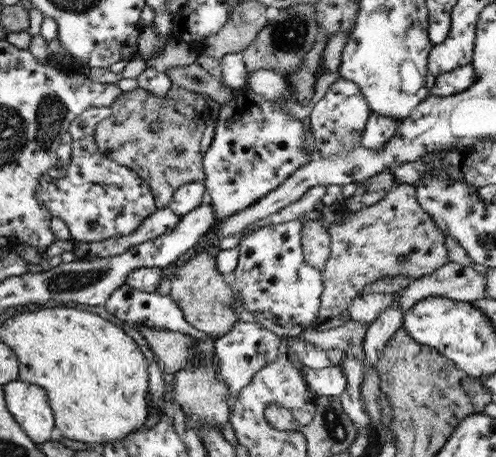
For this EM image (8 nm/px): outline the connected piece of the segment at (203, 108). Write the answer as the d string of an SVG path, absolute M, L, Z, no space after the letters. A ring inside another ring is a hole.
M172 86L166 97L154 95L142 88L122 91L122 95L111 106L112 114L101 120L96 126L94 142L103 155L114 162L132 167L150 184L156 198L157 209L168 206L176 190L188 182L203 182L203 156L200 151L200 140L206 130L206 120L210 118L209 109L201 93L190 92L184 88ZM160 122L160 129L152 131L152 124Z

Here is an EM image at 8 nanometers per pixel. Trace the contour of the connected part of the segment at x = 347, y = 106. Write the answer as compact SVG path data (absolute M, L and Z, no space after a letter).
M339 79L331 85L325 96L322 96L312 108L306 121L316 139L317 154L322 157L330 155L346 154L356 147L362 140L362 131L366 127L366 121L370 116L368 100L354 82Z

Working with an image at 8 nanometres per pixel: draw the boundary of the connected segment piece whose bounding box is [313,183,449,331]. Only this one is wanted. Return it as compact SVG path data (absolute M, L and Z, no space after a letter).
M398 183L390 193L386 193L386 197L382 197L376 204L356 212L344 210L344 216L345 218L340 223L324 221L325 226L329 229L332 254L328 264L325 265L325 270L321 272L323 291L320 300L322 303L313 327L320 331L340 326L347 320L350 304L378 278L402 275L412 280L418 279L426 274L432 274L434 270L438 270L438 267L444 266L449 260L448 250L444 243L445 236L438 231L430 214L426 214L426 210L420 206L414 185Z

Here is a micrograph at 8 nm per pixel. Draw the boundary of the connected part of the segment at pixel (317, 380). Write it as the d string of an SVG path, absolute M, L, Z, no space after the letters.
M330 366L313 369L304 368L308 385L314 387L314 394L318 396L340 396L346 390L346 377L340 366Z

